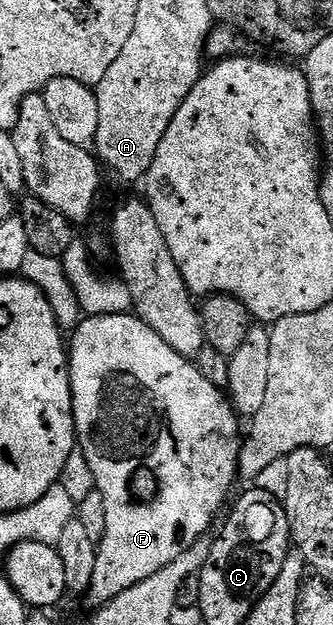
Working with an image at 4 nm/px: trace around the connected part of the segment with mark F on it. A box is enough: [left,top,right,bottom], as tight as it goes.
[69,313,243,608]

